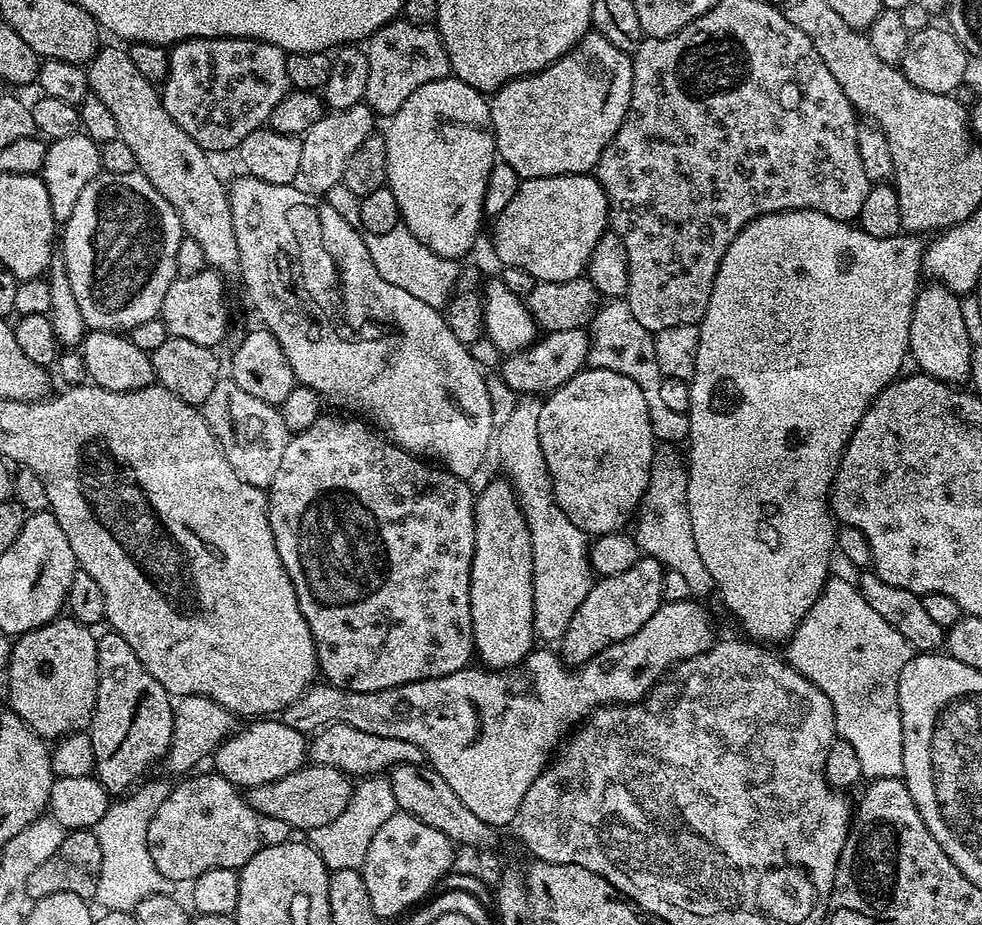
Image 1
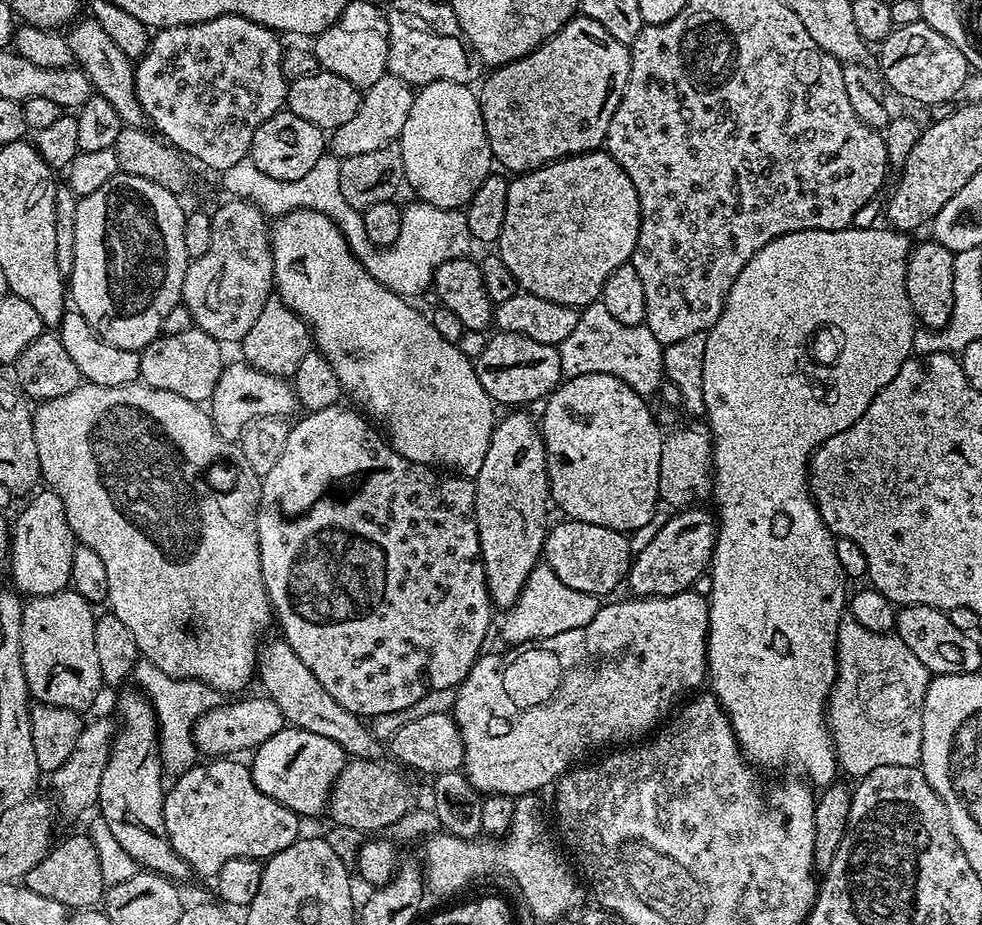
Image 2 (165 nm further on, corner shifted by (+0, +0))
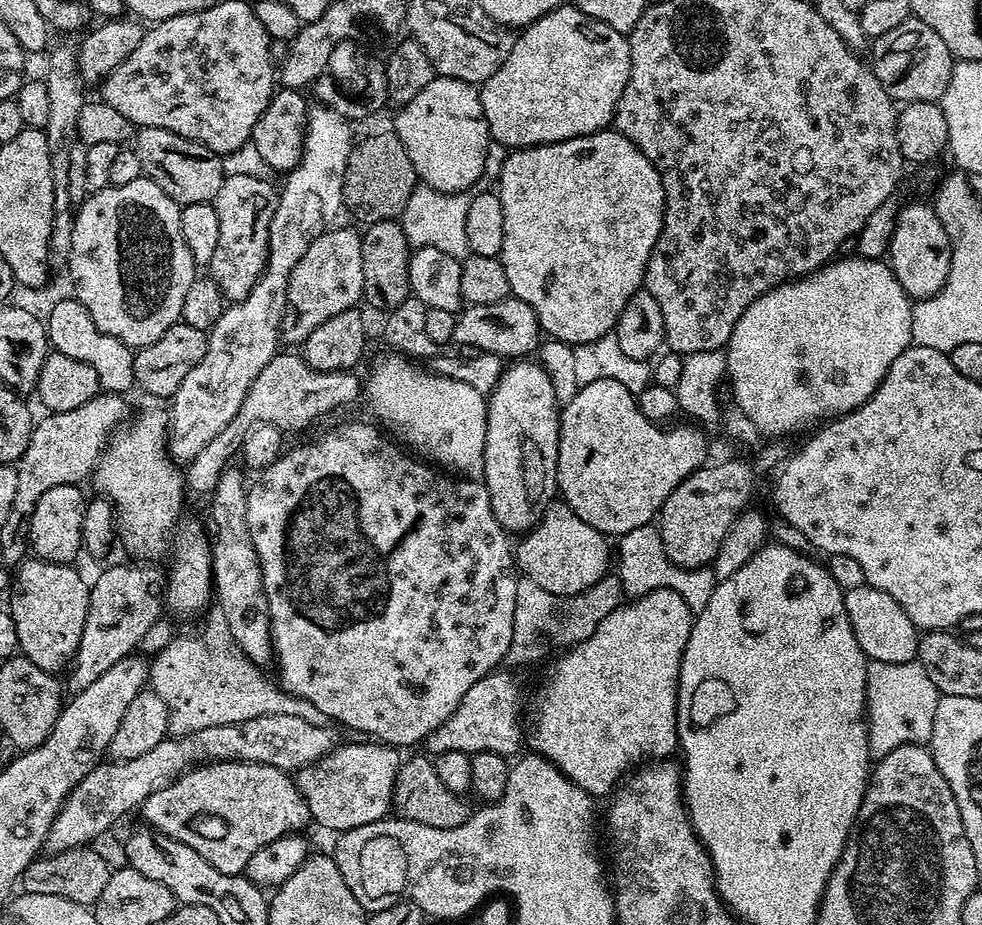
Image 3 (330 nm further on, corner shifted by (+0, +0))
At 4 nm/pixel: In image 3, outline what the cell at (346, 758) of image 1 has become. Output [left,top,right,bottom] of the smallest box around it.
[427,670,520,758]

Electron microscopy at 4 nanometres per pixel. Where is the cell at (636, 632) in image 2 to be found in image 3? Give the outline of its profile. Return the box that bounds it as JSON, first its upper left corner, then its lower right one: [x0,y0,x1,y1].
[531,588,694,798]

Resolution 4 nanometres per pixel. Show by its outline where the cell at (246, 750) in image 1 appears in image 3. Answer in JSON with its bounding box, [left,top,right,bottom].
[294,743,401,834]

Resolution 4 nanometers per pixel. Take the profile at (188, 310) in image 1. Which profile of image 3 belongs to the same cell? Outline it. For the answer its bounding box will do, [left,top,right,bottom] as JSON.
[206,174,278,301]

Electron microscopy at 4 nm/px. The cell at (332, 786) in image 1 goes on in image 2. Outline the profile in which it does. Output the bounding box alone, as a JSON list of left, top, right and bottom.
[326,758,413,834]

